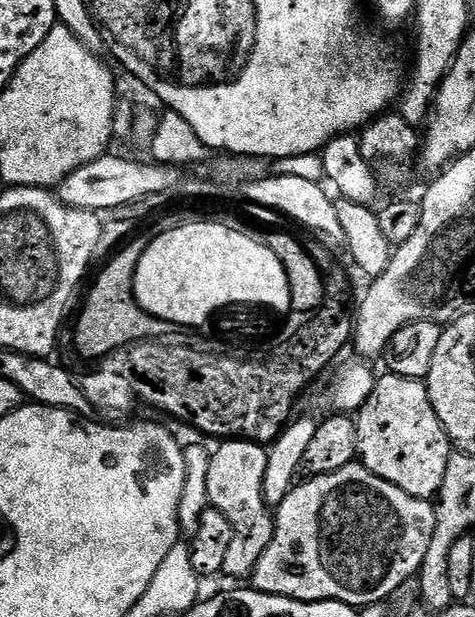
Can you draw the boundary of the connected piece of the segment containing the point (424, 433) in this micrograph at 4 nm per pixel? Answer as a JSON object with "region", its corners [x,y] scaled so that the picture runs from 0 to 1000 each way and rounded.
{"region":[[[813,603],[811,611],[796,609],[792,624],[771,653],[749,671],[752,686],[752,739],[758,752],[773,763],[798,770],[798,776],[815,776],[832,789],[857,796],[867,806],[912,809],[933,789],[933,776],[941,770],[941,750],[949,739],[949,716],[924,673],[916,673],[916,660],[907,660],[903,626],[895,618],[876,618]]]}

